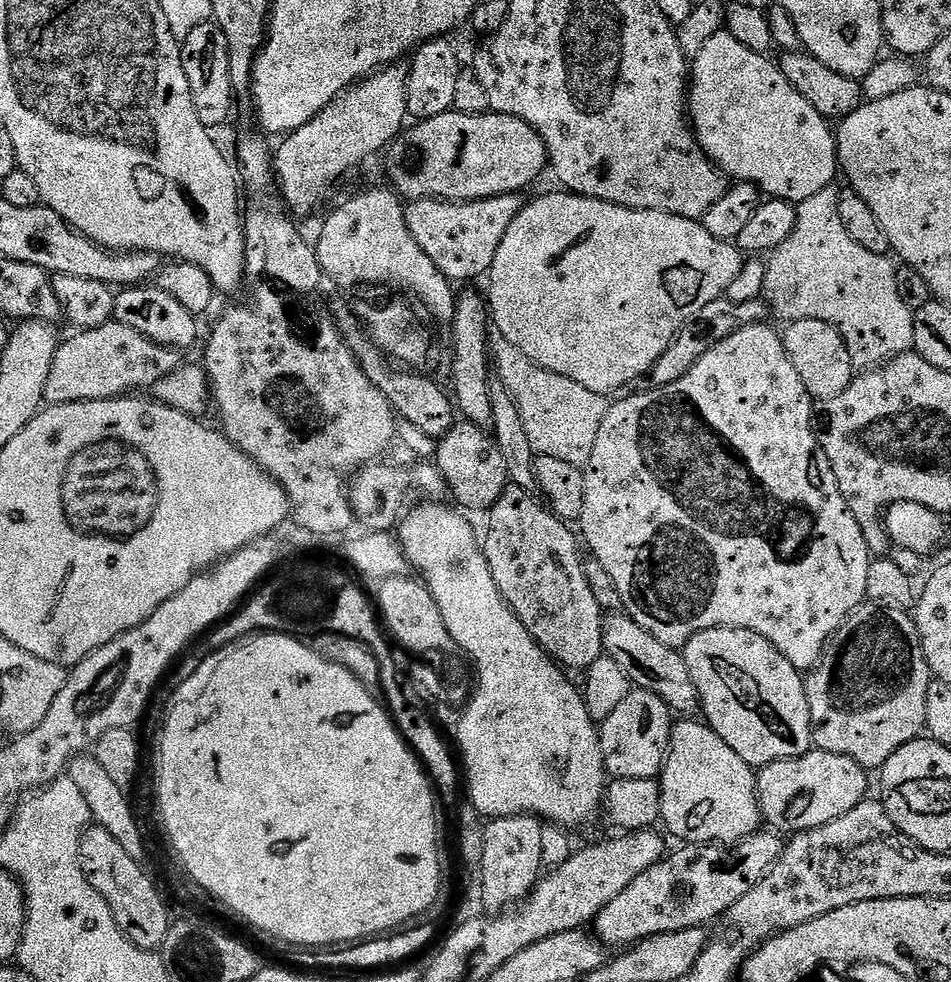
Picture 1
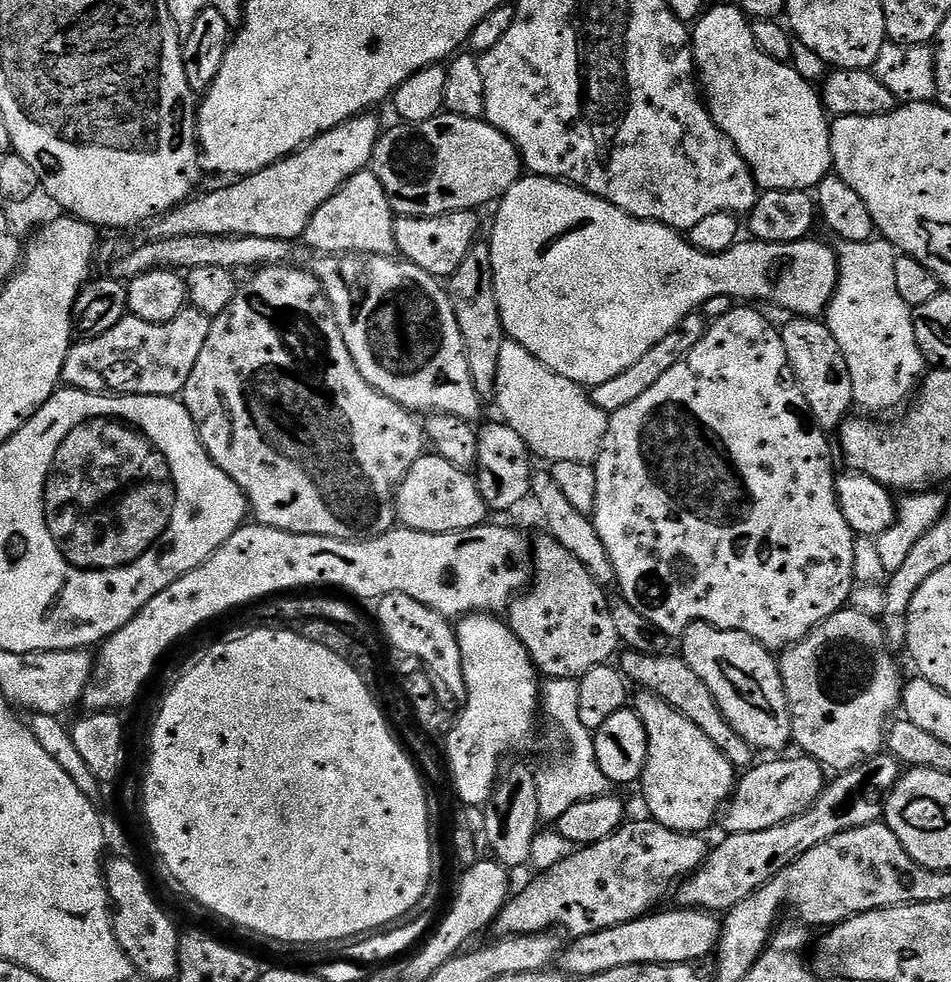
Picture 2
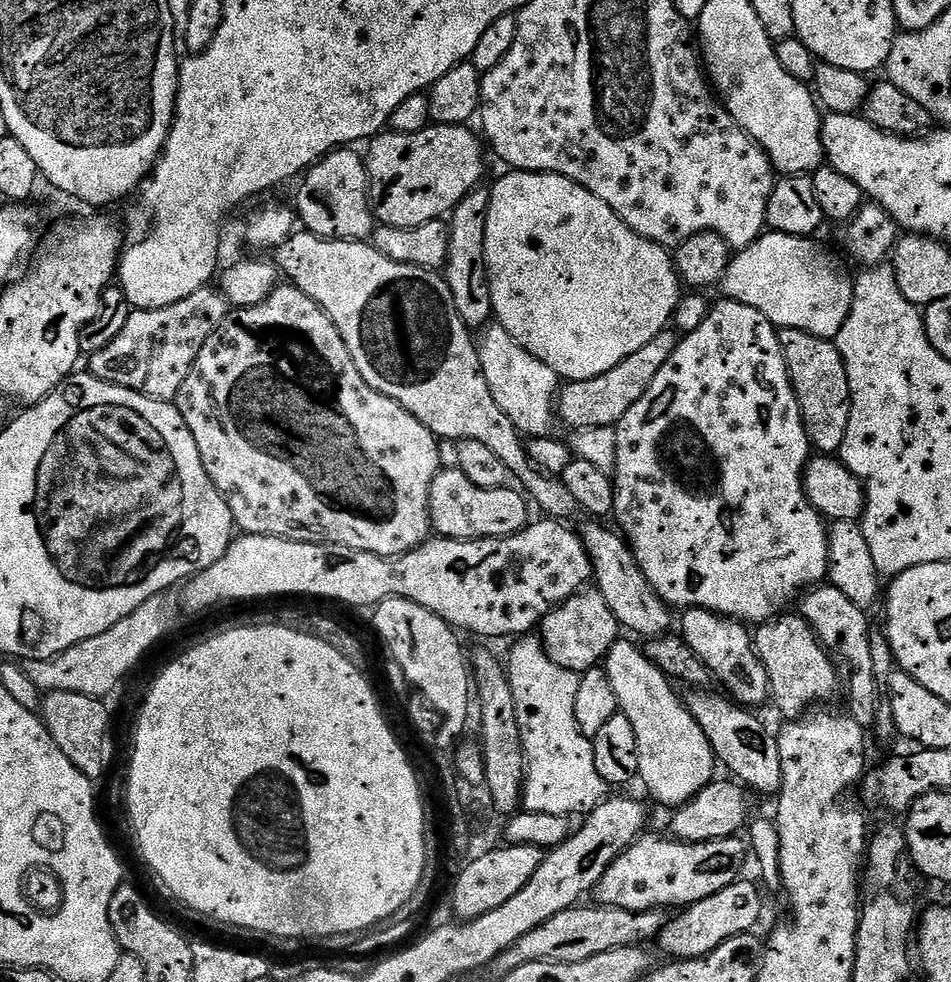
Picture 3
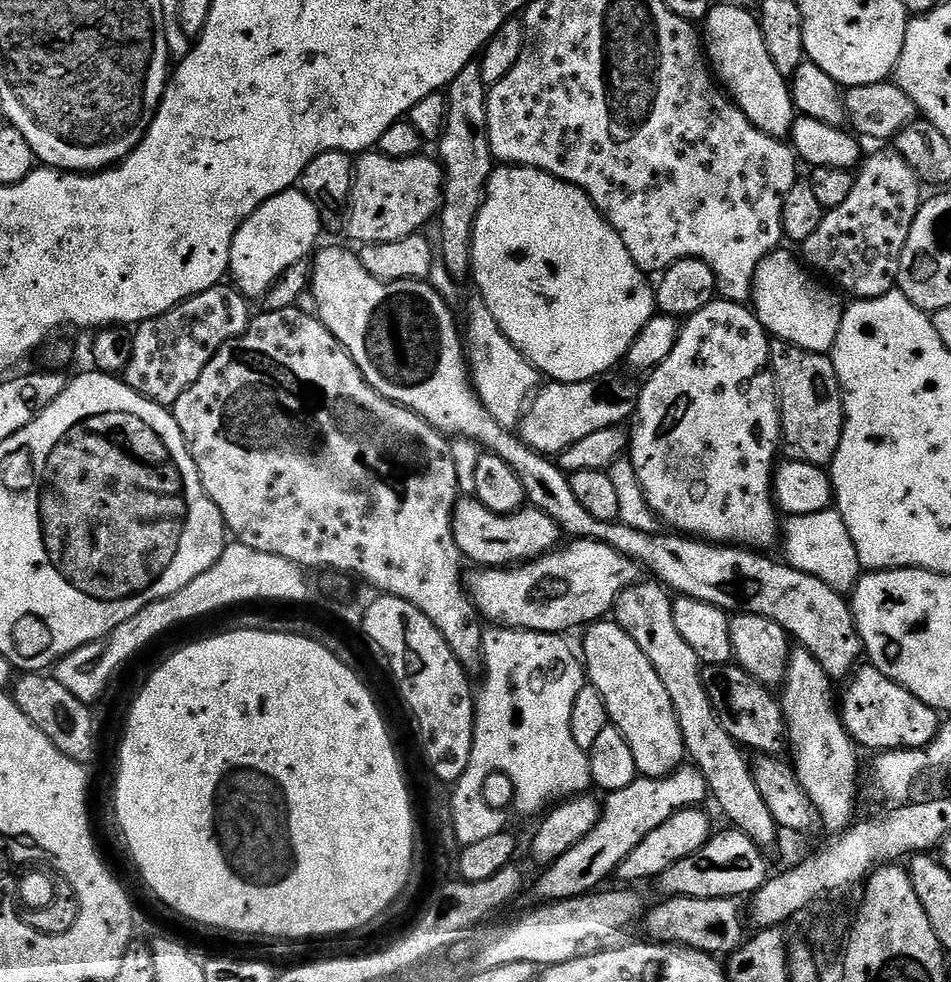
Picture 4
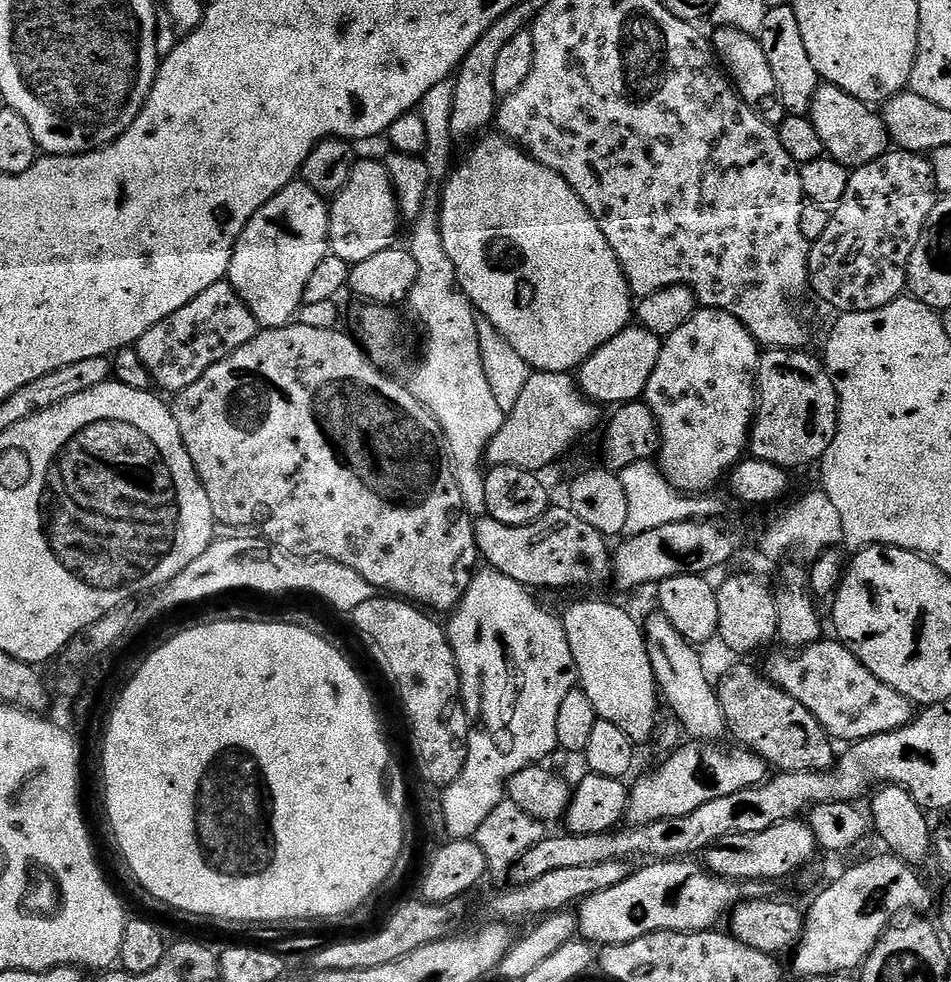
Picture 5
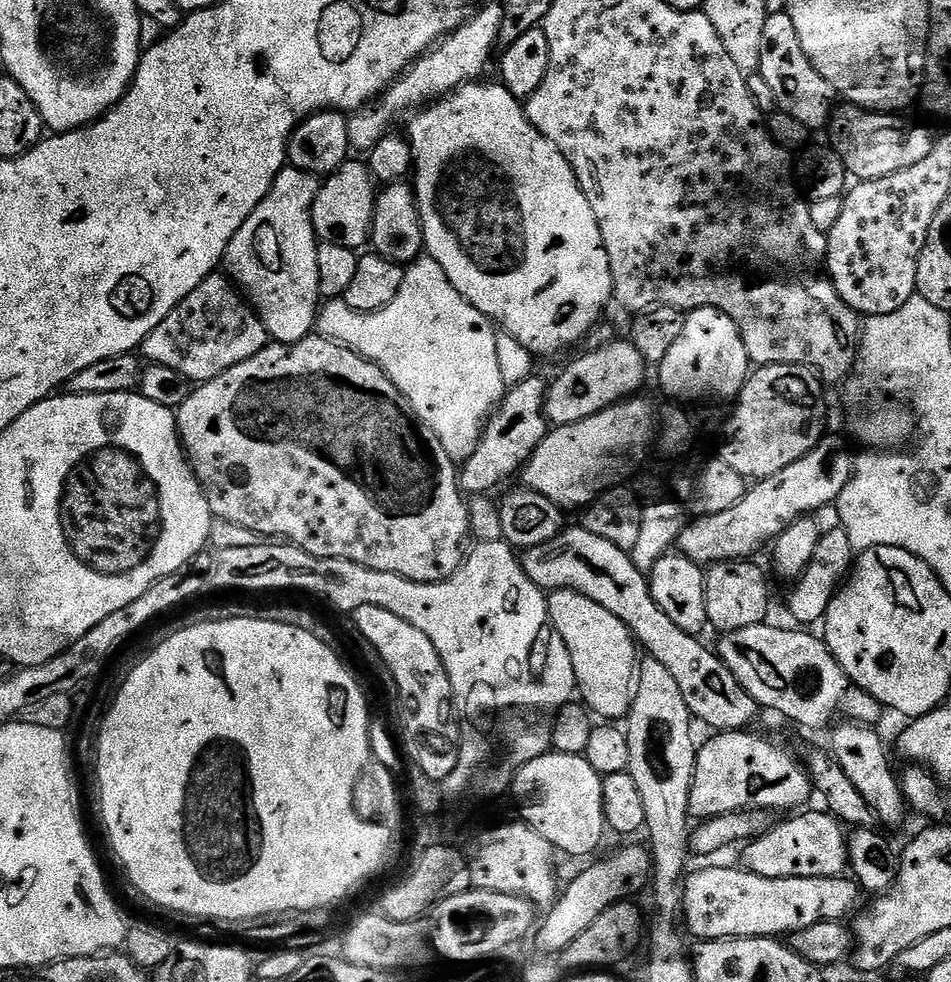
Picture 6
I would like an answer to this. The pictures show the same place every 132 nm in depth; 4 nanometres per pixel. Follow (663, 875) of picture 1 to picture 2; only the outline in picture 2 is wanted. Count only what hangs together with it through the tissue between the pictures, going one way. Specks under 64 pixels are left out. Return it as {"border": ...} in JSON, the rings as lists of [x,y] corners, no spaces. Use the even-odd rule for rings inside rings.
{"border":[[[869,756],[861,760],[856,768],[833,775],[825,783],[820,797],[794,819],[770,826],[770,830],[725,835],[725,840],[709,851],[703,864],[691,876],[679,881],[674,892],[675,903],[681,908],[727,914],[731,908],[738,906],[738,902],[754,894],[779,872],[786,870],[786,866],[806,854],[806,850],[814,850],[814,846],[826,842],[826,838],[834,838],[834,834],[877,823],[883,817],[888,792],[900,781],[901,775],[902,765],[895,756]]]}

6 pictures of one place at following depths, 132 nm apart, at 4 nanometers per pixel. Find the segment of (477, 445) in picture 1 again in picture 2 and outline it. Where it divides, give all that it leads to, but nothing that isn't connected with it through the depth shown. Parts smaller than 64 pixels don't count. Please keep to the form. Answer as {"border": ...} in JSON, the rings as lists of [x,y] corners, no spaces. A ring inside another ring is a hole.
{"border":[[[497,422],[488,424],[478,432],[478,458],[474,469],[474,479],[482,498],[486,502],[489,513],[508,512],[516,508],[525,499],[529,499],[532,491],[532,474],[534,457],[528,451],[526,442],[518,438],[518,434],[509,424]]]}

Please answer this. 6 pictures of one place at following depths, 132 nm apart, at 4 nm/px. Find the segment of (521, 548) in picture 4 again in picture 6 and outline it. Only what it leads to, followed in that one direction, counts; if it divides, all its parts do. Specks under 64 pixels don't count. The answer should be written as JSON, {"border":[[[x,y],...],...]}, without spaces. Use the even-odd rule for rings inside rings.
{"border":[[[565,526],[558,535],[550,538],[550,542],[523,549],[522,563],[530,582],[540,588],[574,590],[590,598],[590,602],[598,602],[598,606],[610,610],[614,618],[631,630],[637,645],[643,651],[645,648],[651,659],[662,662],[662,666],[670,670],[674,682],[678,682],[678,690],[682,690],[682,698],[686,698],[686,706],[699,723],[701,720],[709,724],[716,732],[738,732],[749,727],[748,723],[758,713],[756,700],[746,694],[738,678],[734,678],[713,649],[711,652],[700,638],[678,630],[678,626],[666,618],[658,602],[654,602],[649,577],[634,566],[629,553],[618,550],[614,542],[590,534],[590,530],[583,526]]]}

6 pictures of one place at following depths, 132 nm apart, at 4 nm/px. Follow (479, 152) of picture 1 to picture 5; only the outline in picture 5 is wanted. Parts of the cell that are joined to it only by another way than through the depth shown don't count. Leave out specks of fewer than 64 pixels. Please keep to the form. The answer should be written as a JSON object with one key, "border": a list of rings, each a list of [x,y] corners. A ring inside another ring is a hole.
{"border":[[[357,159],[352,165],[352,173],[349,174],[343,190],[337,192],[330,204],[328,248],[331,255],[342,258],[349,266],[370,258],[370,254],[378,254],[391,240],[396,232],[396,220],[400,211],[400,202],[395,188],[392,187],[392,180],[388,177],[388,165],[376,160]]]}

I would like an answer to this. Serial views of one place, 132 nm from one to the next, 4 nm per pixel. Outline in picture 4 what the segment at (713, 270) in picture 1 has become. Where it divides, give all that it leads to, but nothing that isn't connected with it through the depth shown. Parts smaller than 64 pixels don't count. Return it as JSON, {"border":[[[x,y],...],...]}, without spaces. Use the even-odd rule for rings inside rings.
{"border":[[[500,166],[492,173],[488,180],[488,189],[484,191],[484,200],[480,205],[480,213],[476,218],[476,225],[472,231],[472,271],[471,279],[476,279],[476,288],[479,299],[490,306],[490,314],[494,314],[494,322],[510,338],[510,342],[520,351],[525,358],[535,366],[541,377],[549,381],[558,380],[570,382],[592,380],[596,376],[602,376],[613,371],[616,363],[623,361],[628,348],[636,340],[640,331],[644,329],[646,322],[657,315],[656,294],[653,285],[647,284],[646,273],[642,271],[630,258],[630,250],[626,250],[626,242],[614,229],[608,225],[608,219],[596,209],[596,203],[578,186],[574,186],[565,180],[559,180],[548,172],[537,168],[523,166]],[[784,251],[770,253],[756,268],[751,307],[769,337],[785,340],[802,350],[831,353],[834,338],[838,338],[838,326],[842,326],[845,305],[840,304],[841,297],[827,283],[819,279],[811,280],[808,277],[809,269],[799,259],[796,261],[790,253]]]}

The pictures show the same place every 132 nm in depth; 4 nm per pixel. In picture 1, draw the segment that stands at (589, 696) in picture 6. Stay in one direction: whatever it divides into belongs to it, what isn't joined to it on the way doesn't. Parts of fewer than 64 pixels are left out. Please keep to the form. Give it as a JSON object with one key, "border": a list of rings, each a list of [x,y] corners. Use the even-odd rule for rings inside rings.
{"border":[[[696,718],[677,719],[672,726],[668,756],[658,777],[662,794],[660,818],[663,827],[668,827],[685,845],[731,846],[761,831],[756,772],[707,723],[692,719]]]}

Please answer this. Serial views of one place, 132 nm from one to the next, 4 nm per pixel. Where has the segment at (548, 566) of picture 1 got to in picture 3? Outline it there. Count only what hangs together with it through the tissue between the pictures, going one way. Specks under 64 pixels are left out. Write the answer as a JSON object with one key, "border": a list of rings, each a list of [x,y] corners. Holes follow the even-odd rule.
{"border":[[[595,590],[577,592],[564,604],[559,604],[545,620],[538,625],[538,639],[543,644],[550,662],[558,662],[562,670],[586,673],[591,668],[603,665],[609,650],[621,639],[622,629],[614,618],[606,598]]]}

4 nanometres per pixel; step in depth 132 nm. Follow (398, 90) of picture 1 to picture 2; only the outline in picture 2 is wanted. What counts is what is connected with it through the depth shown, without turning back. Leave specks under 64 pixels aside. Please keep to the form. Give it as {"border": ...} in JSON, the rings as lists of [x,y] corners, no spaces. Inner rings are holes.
{"border":[[[372,114],[356,116],[334,130],[320,133],[284,160],[248,176],[233,179],[225,183],[228,184],[225,188],[193,195],[192,199],[164,213],[151,225],[151,239],[253,236],[299,241],[318,206],[330,199],[351,176],[371,165],[374,146],[381,135],[382,127]]]}

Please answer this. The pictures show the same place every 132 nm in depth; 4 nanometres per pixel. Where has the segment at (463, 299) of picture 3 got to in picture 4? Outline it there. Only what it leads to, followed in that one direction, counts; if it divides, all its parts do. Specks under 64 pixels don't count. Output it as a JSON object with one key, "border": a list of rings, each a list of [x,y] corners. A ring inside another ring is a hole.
{"border":[[[476,62],[466,65],[446,89],[446,126],[438,141],[438,156],[444,170],[444,190],[438,209],[438,250],[444,254],[444,268],[457,282],[467,281],[472,271],[472,231],[484,200],[484,191],[488,189],[488,180],[494,171],[488,133],[488,90],[489,85],[482,82],[482,70]]]}

